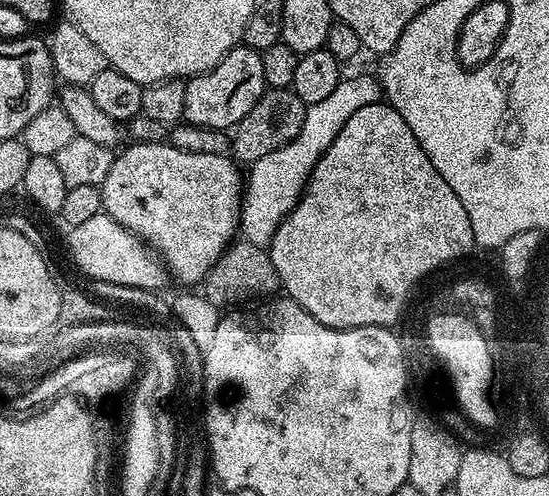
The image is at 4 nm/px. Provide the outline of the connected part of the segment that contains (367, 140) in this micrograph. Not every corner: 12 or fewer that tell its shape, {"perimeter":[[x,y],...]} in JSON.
{"perimeter":[[388,103],[359,107],[267,250],[333,329],[392,326],[470,246]]}

